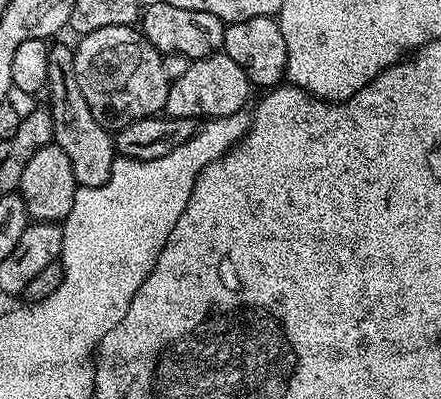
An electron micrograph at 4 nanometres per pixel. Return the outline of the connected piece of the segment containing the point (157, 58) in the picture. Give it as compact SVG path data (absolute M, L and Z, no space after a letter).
M105 26L105 30L93 30L93 34L79 36L74 45L75 88L83 95L82 103L91 112L91 116L108 130L118 130L129 126L139 119L158 117L167 107L167 95L171 85L165 74L163 65L164 53L156 48L143 36L142 31L135 26Z

